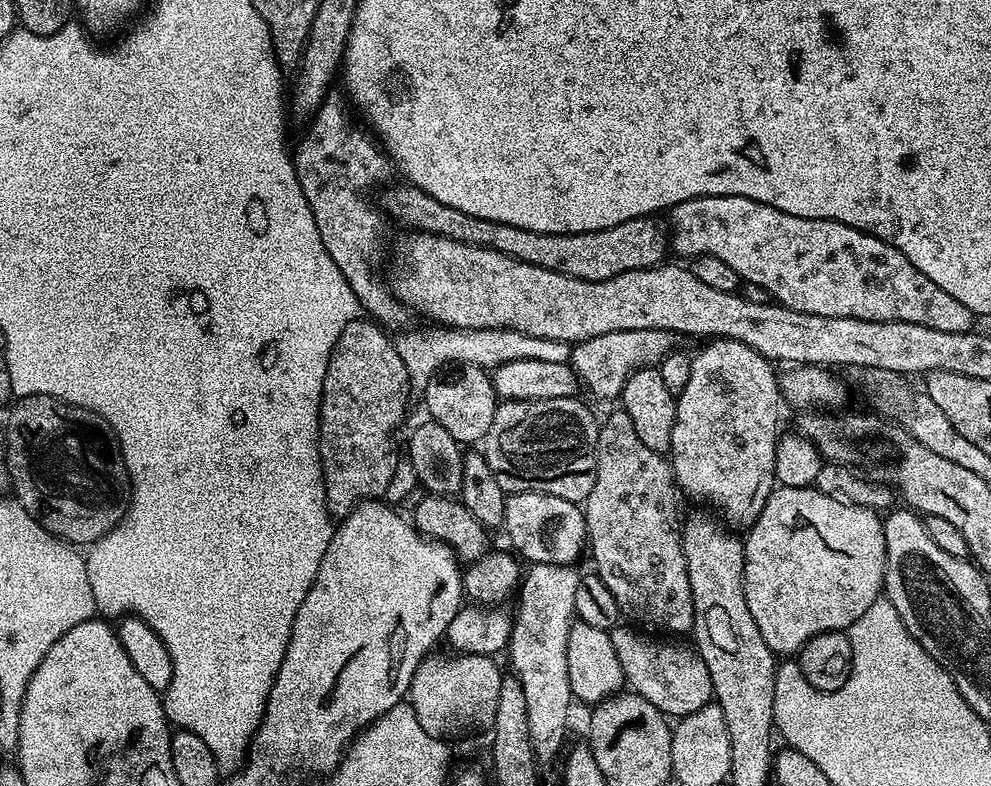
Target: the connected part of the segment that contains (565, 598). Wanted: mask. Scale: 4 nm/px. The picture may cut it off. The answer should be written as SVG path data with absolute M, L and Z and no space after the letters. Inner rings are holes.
M533 564L518 585L520 601L514 607L512 636L506 657L512 663L511 675L526 694L526 718L530 718L530 738L537 761L544 762L560 744L568 728L574 697L566 670L566 638L576 616L579 571L570 564Z

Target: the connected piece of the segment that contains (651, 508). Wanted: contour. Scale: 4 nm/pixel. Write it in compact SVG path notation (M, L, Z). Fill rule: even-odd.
M616 410L608 417L603 417L602 423L599 425L600 433L598 434L598 442L596 443L596 481L594 482L594 490L590 490L590 494L582 501L582 511L584 521L586 522L586 530L588 538L587 547L592 548L592 564L595 575L602 578L602 582L606 582L606 590L610 590L610 594L614 594L614 602L618 602L621 613L625 617L628 616L632 620L637 620L640 624L649 624L652 628L661 628L664 632L685 632L691 633L692 623L694 622L694 598L690 590L690 574L688 573L688 563L684 557L684 542L682 539L682 516L680 520L680 512L676 509L676 496L678 497L678 489L675 479L672 475L672 465L661 453L650 450L650 446L642 443L642 438L638 438L637 432L634 430L634 422L630 422L630 414L626 414L623 410Z

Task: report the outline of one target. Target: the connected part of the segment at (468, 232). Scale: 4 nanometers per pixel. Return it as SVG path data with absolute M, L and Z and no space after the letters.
M389 183L379 193L381 196L378 204L389 217L394 216L406 227L412 228L408 230L429 232L454 241L496 249L524 264L542 266L544 269L554 270L568 277L584 281L606 281L630 270L657 267L665 259L666 238L665 235L664 238L660 235L651 217L630 219L606 230L578 234L527 231L522 227L495 224L488 219L462 214L460 210L438 202L438 198L430 198L430 194L426 194L413 184L396 183Z

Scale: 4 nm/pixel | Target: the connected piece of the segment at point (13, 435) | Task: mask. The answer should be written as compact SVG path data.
M21 396L7 412L8 425L2 442L6 446L8 479L15 500L46 531L73 546L90 546L102 538L124 517L130 499L124 455L111 426L96 412L68 404L56 396Z

